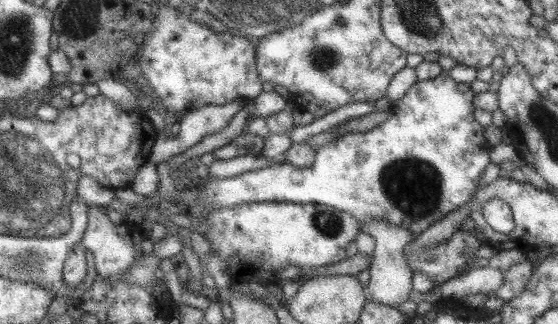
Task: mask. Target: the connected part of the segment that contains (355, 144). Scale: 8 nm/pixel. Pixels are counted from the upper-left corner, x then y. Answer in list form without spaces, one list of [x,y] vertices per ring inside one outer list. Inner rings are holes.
[[[446,72],[435,79],[418,81],[403,99],[394,102],[391,117],[381,126],[370,131],[343,133],[331,144],[316,150],[316,159],[309,168],[297,168],[288,162],[230,178],[211,177],[203,186],[198,185],[201,204],[206,206],[204,214],[211,210],[232,209],[243,202],[323,204],[351,214],[361,226],[372,218],[378,218],[412,234],[421,234],[434,222],[473,198],[481,174],[490,164],[490,149],[494,146],[483,135],[486,127],[474,118],[475,96],[477,94],[469,85],[455,82]]]

